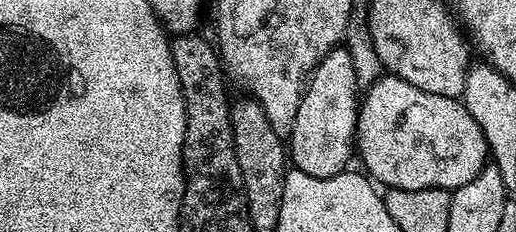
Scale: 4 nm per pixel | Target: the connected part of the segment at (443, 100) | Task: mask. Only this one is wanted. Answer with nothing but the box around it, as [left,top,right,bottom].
[354,75,490,191]

